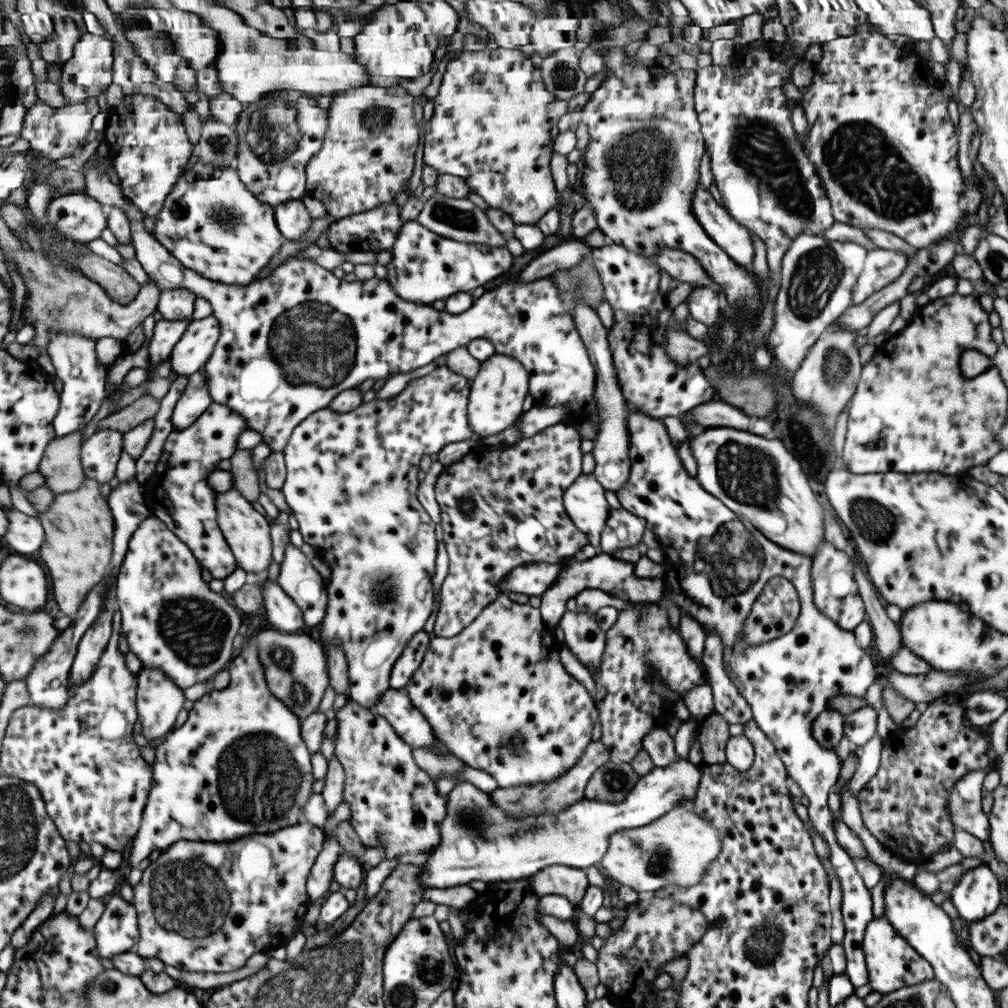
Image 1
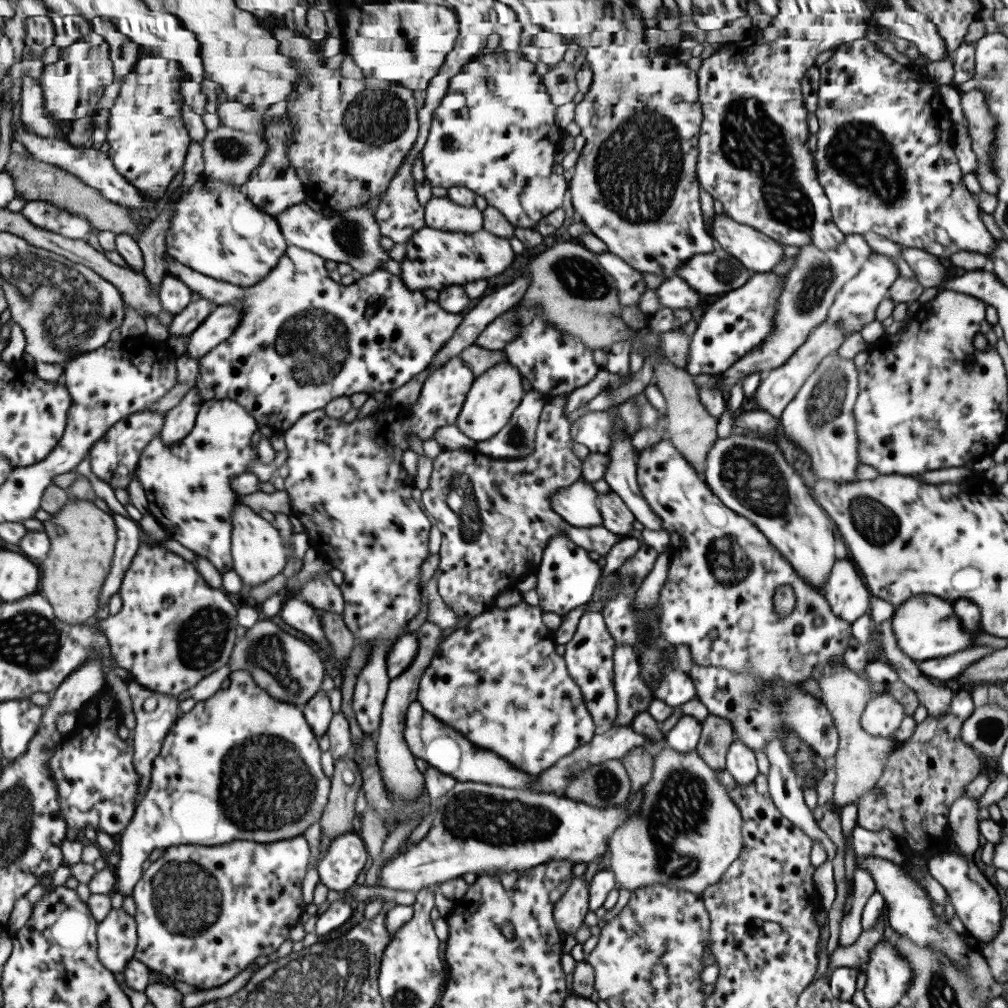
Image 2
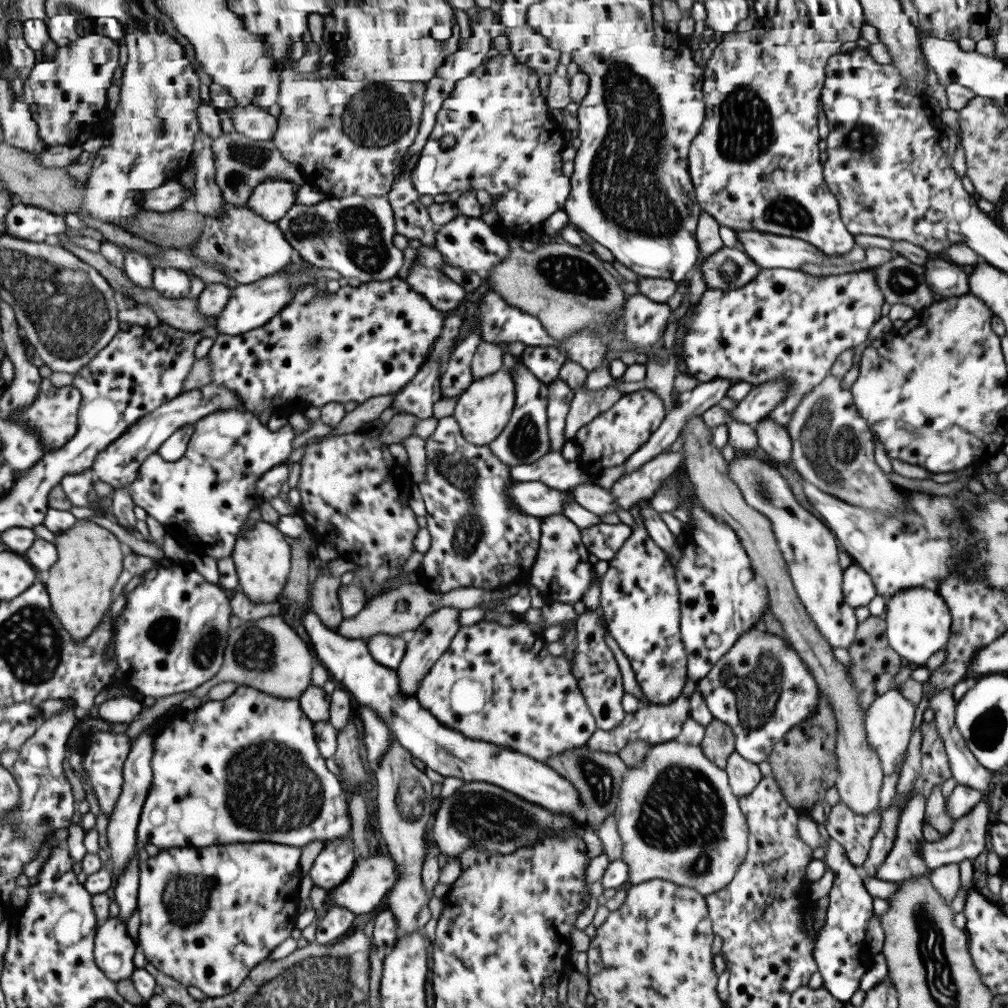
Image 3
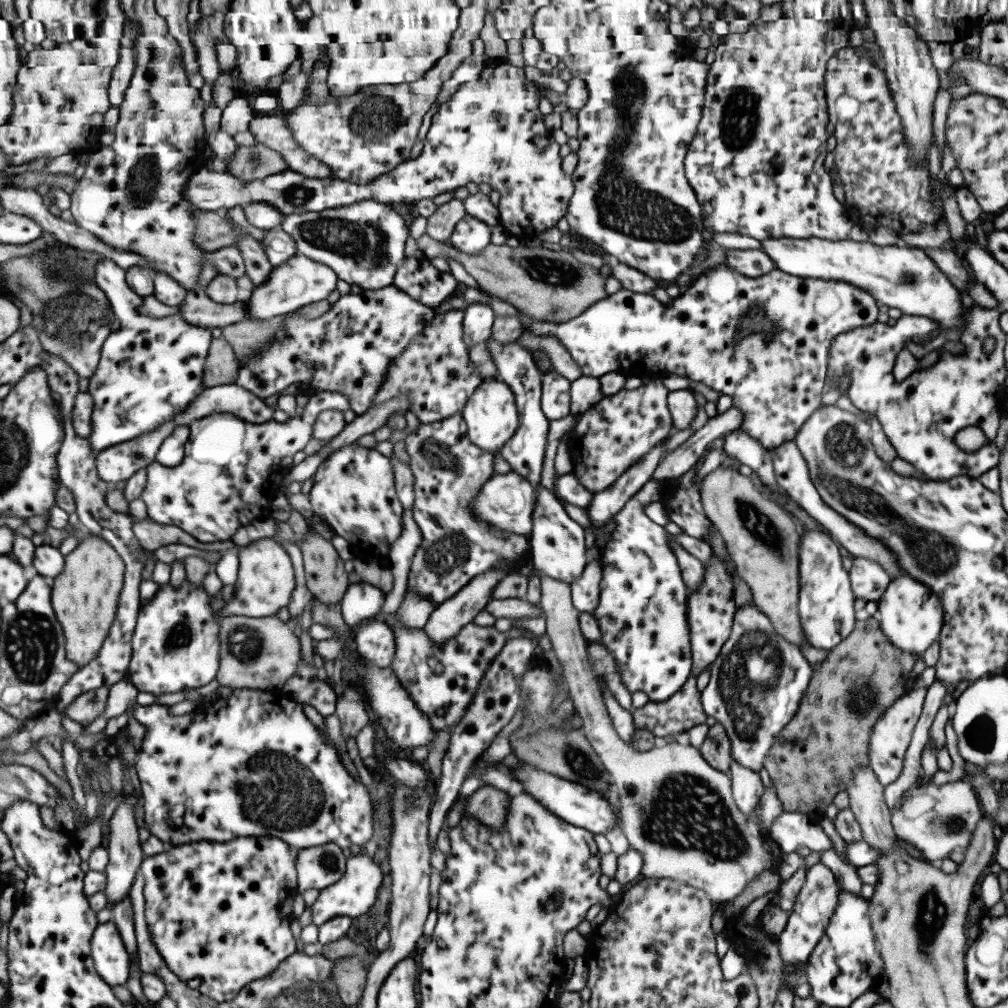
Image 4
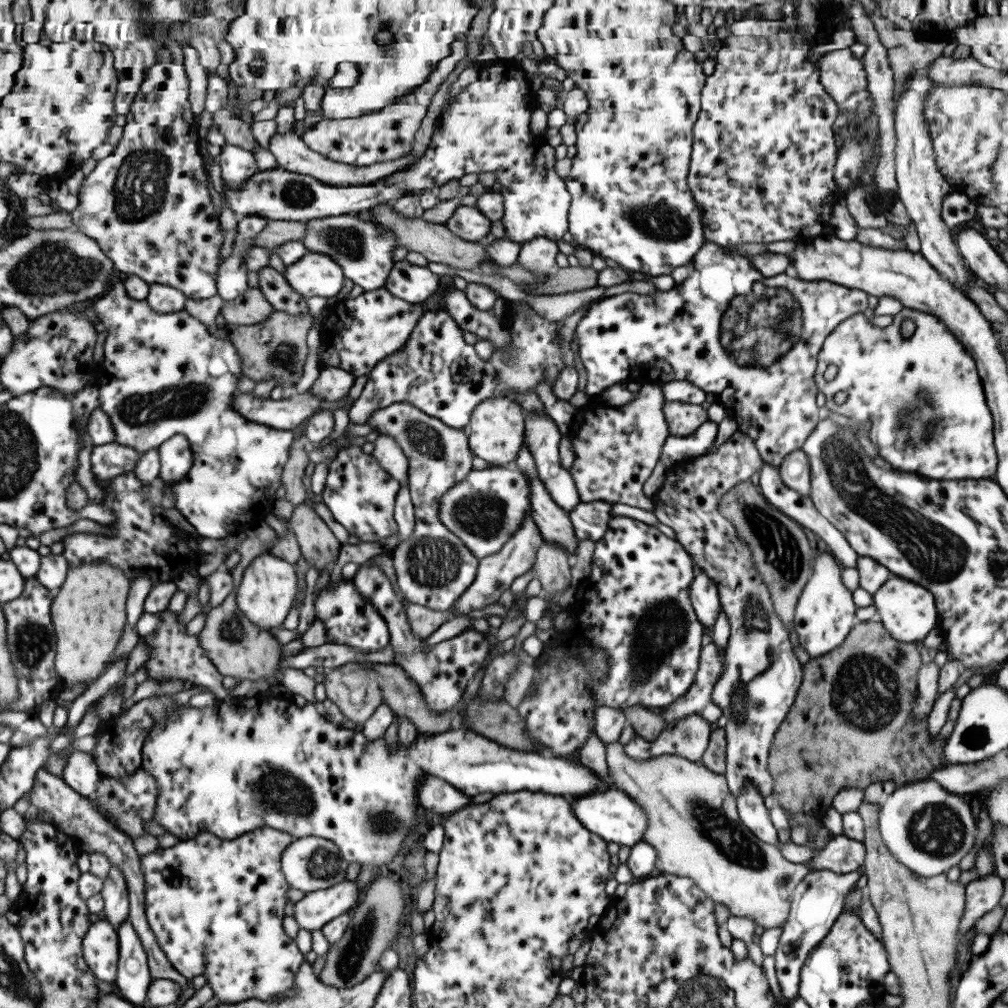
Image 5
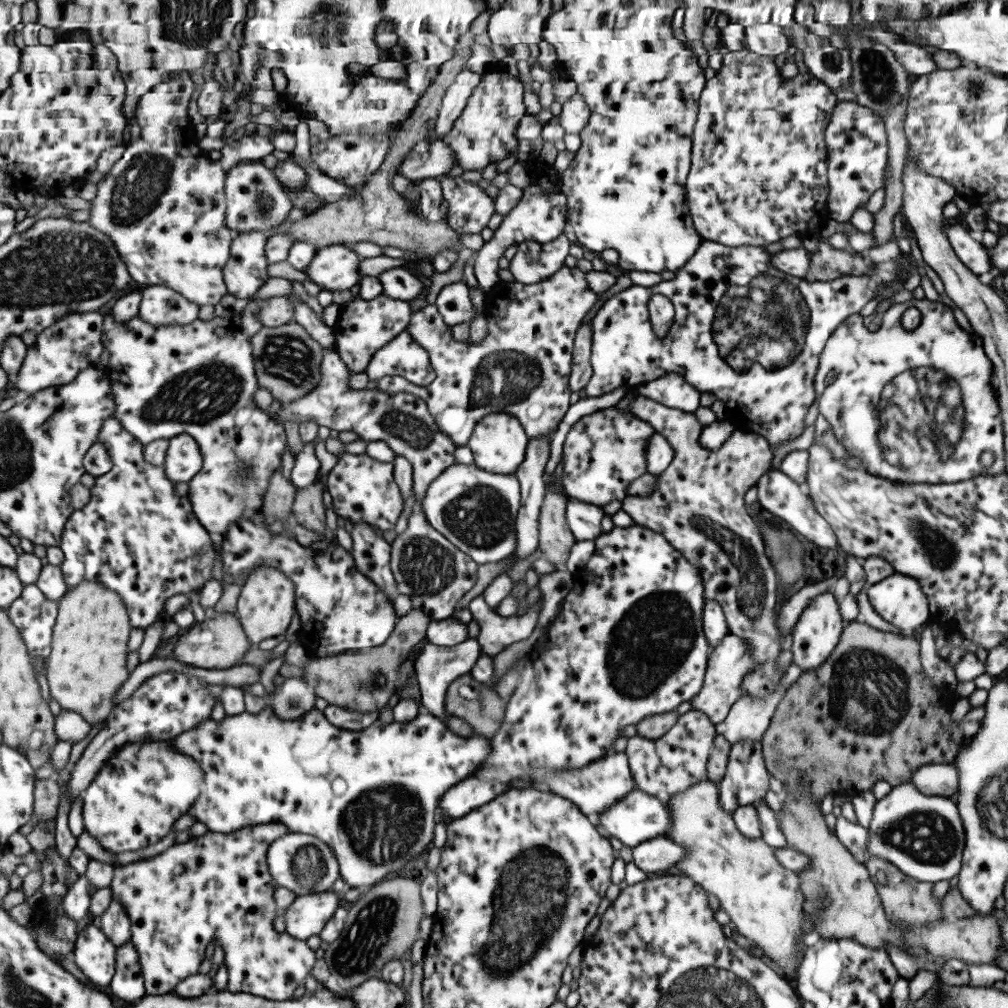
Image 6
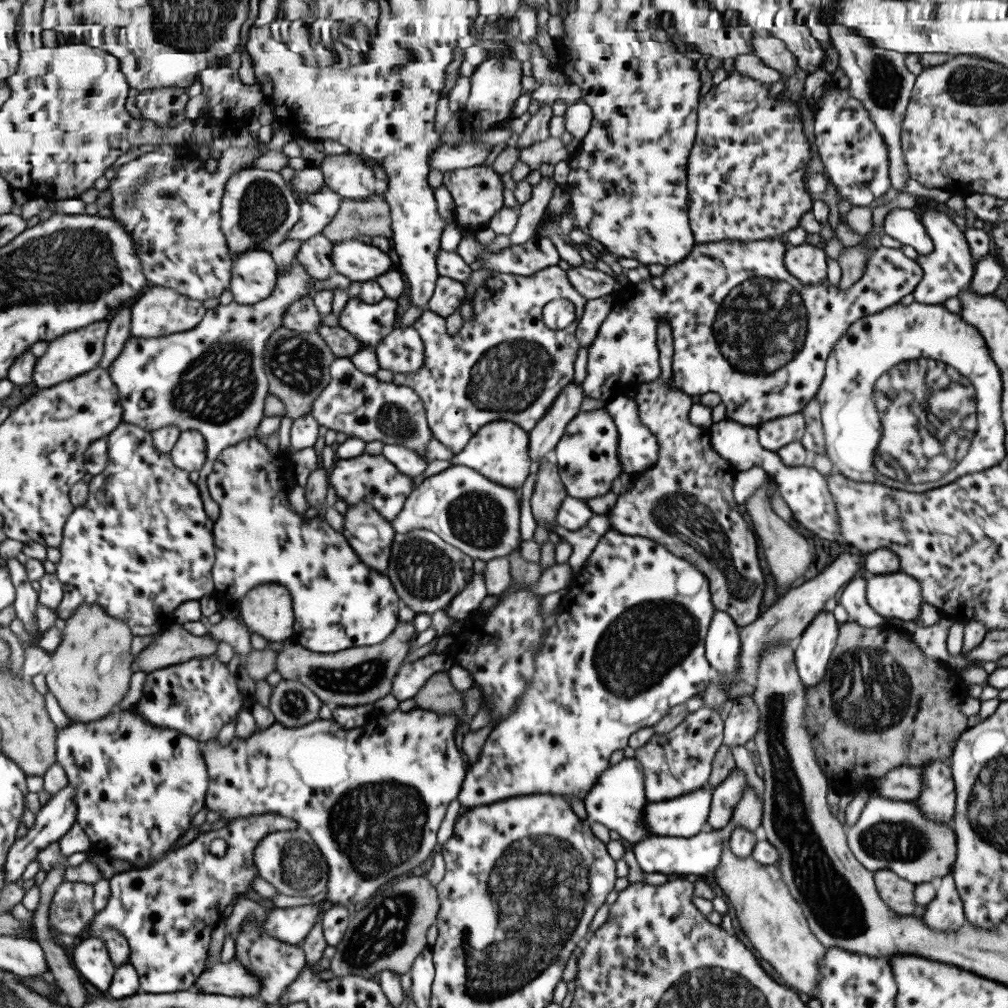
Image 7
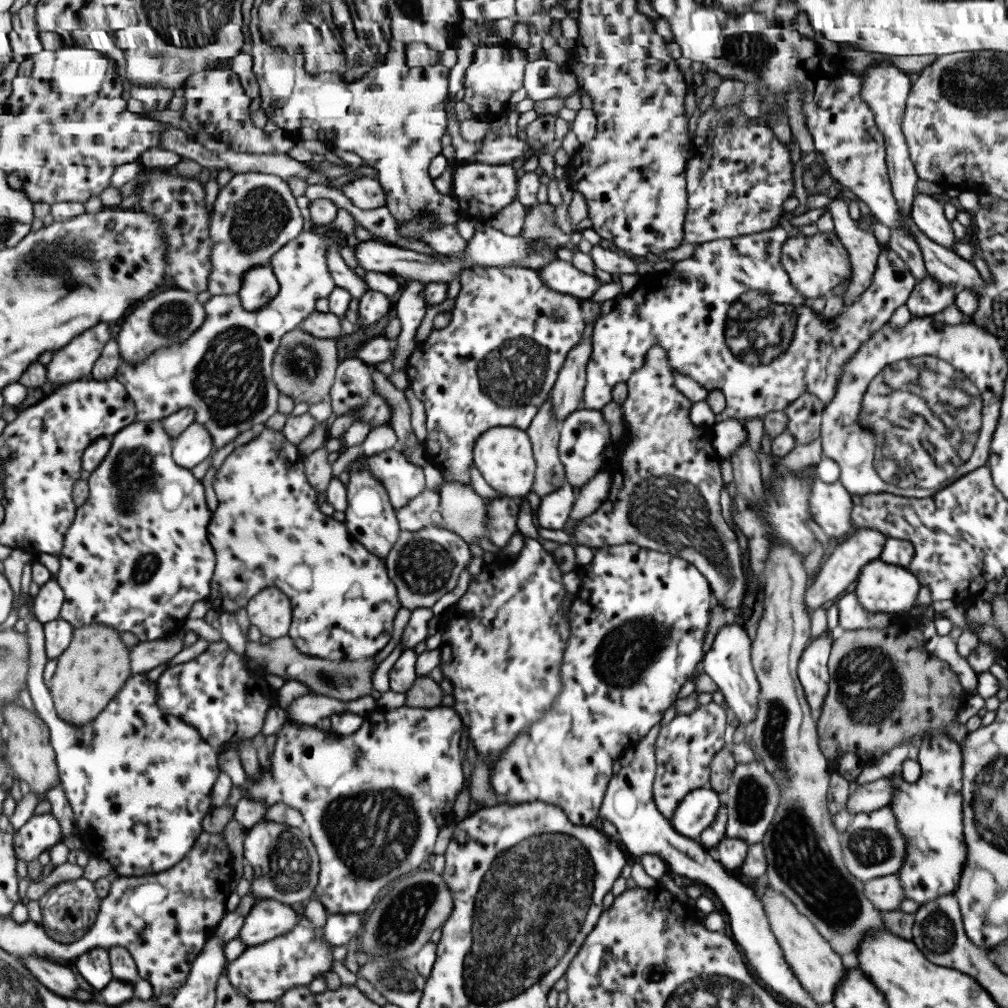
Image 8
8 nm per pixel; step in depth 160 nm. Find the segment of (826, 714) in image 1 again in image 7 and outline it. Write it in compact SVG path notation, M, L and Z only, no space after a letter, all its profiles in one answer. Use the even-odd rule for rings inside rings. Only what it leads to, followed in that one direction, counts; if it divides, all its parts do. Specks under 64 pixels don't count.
M667 321L657 323L656 337L659 375L651 382L638 384L633 398L640 423L657 439L658 457L647 470L631 473L633 487L617 495L615 504L605 515L608 516L611 529L621 531L621 534L653 540L677 558L692 563L708 581L713 609L725 612L738 628L745 627L760 616L759 605L763 590L770 584L767 574L761 573L759 567L756 534L746 516L737 512L738 504L732 491L733 477L737 470L712 449L707 428L695 426L688 421L688 410L692 405L690 395L669 387L669 381L672 380L672 334ZM735 766L715 788L712 788L705 822L706 829L717 830L729 824L745 785L745 775L739 767Z

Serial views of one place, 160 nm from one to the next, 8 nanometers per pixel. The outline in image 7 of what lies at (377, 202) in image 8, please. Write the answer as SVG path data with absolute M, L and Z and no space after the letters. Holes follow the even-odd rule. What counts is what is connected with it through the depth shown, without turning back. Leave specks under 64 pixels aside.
M349 152L341 156L325 154L318 170L323 175L323 183L343 199L357 202L370 197L379 187L372 168L359 155Z

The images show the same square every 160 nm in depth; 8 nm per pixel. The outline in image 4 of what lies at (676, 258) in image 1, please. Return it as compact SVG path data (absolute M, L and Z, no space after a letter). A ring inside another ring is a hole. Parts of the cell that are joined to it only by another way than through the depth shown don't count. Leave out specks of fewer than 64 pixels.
M725 249L726 264L731 270L746 276L757 278L775 269L772 260L760 249L757 250L728 250Z

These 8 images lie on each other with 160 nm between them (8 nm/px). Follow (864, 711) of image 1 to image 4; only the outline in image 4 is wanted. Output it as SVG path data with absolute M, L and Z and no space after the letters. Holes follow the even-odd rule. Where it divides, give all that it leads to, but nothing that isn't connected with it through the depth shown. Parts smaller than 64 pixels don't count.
M916 678L915 685L911 687L909 693L896 698L879 716L875 726L871 728L867 747L868 765L881 786L891 784L901 772L904 752L909 744L913 728L919 720L925 693L926 687L923 686L920 678Z

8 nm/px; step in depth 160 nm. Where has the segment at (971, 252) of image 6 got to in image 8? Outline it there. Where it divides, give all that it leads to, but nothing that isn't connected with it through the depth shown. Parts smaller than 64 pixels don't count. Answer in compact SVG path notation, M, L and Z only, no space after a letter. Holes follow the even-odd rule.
M915 193L909 215L915 226L924 232L929 241L953 253L953 243L958 240L951 232L950 221L945 216L944 208L936 199L933 199L931 195ZM926 272L926 275L913 285L904 304L911 317L931 316L955 302L956 291L953 285L940 283Z

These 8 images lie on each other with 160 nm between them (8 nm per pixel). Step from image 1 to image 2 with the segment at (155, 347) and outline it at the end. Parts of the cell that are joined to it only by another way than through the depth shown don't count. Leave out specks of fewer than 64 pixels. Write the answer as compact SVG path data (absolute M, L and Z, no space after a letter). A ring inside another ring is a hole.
M204 298L190 302L180 313L173 315L171 323L167 325L168 337L183 338L183 336L187 336L203 322L206 314L209 314L209 311L214 308L212 302Z

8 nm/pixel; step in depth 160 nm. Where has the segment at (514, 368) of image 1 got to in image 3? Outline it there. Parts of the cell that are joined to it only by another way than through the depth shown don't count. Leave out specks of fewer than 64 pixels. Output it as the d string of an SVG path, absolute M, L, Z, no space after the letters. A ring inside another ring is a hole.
M501 368L478 380L472 380L468 388L463 391L455 402L450 414L459 427L460 434L475 446L488 445L505 428L514 407L513 377L509 370ZM381 394L371 396L367 400L358 404L350 412L346 412L343 418L327 435L347 434L360 429L366 422L378 419L380 413L387 407L390 407L394 401L391 394Z

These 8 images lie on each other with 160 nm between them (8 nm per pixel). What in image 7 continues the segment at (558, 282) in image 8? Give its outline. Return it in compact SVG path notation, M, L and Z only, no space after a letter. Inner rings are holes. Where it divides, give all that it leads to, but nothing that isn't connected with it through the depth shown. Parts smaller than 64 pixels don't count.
M582 265L565 270L569 284L586 300L596 299L612 292L616 280L598 269Z

